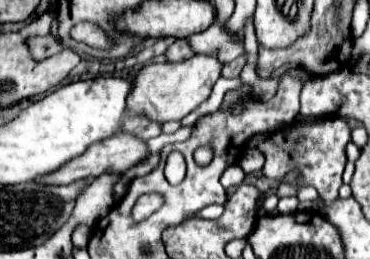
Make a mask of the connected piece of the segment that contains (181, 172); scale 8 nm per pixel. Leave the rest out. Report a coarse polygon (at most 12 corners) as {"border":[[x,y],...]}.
{"border":[[171,152],[164,168],[169,184],[185,180],[186,163]]}

